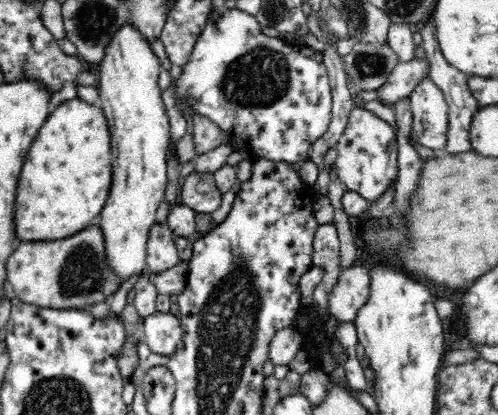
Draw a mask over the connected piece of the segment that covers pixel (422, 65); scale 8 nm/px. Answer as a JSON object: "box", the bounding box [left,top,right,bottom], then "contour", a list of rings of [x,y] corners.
{"box":[378,57,431,107],"contour":[[[414,57],[400,63],[390,80],[378,88],[378,101],[393,107],[400,99],[409,97],[411,91],[429,76],[431,61],[428,57]]]}

